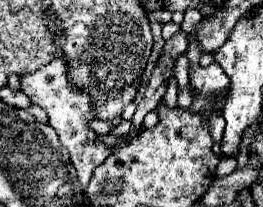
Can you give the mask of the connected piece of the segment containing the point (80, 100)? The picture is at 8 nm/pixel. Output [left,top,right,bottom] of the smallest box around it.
[19,58,111,190]

